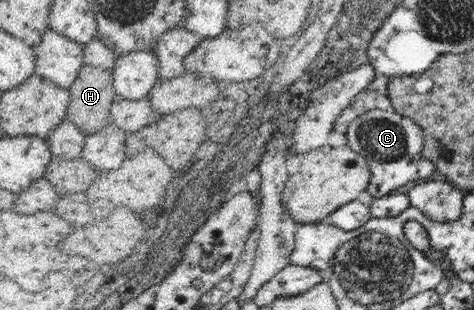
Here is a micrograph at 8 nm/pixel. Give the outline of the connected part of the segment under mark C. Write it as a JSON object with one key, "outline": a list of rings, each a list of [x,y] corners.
{"outline":[[[368,110],[354,118],[346,130],[347,145],[363,155],[372,172],[367,192],[378,199],[388,195],[412,180],[431,179],[438,172],[435,165],[423,155],[425,146],[422,128],[394,110]]]}

